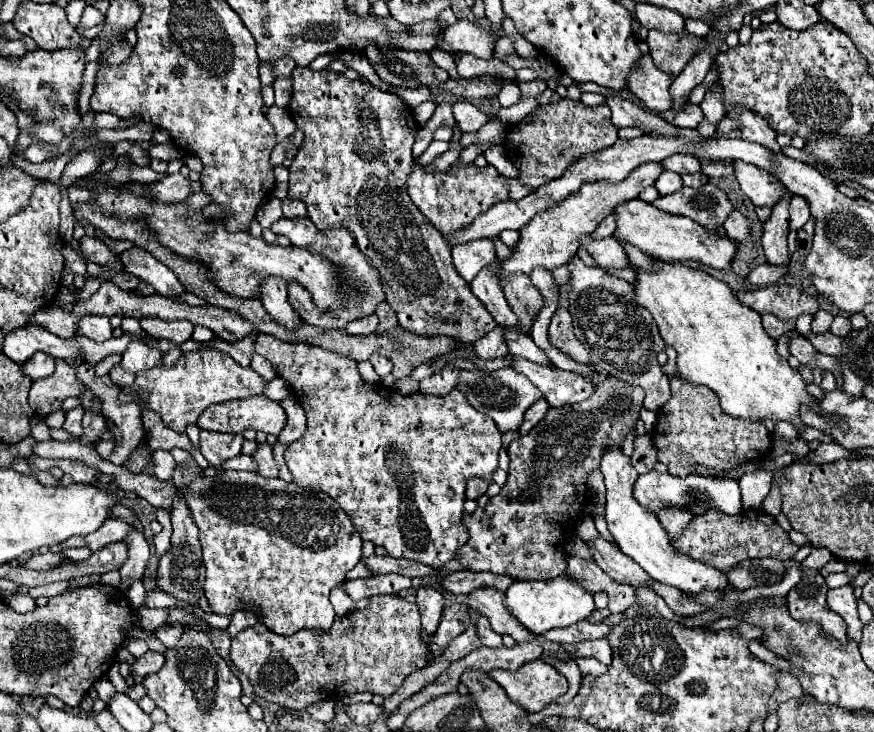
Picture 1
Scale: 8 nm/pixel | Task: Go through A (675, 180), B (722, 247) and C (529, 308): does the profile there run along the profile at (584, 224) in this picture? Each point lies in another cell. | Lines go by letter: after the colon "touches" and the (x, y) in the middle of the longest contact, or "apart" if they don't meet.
A: touches (657, 178)
B: touches (624, 201)
C: touches (514, 273)

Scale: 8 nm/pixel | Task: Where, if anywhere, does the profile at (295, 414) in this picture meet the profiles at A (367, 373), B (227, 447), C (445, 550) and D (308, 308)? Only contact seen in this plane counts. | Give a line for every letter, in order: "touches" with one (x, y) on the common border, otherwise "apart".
A: apart
B: apart
C: touches (305, 417)
D: apart

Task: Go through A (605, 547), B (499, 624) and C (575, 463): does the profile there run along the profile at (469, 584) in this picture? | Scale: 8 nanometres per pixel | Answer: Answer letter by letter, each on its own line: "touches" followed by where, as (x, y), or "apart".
A: apart
B: touches (485, 586)
C: touches (490, 571)

